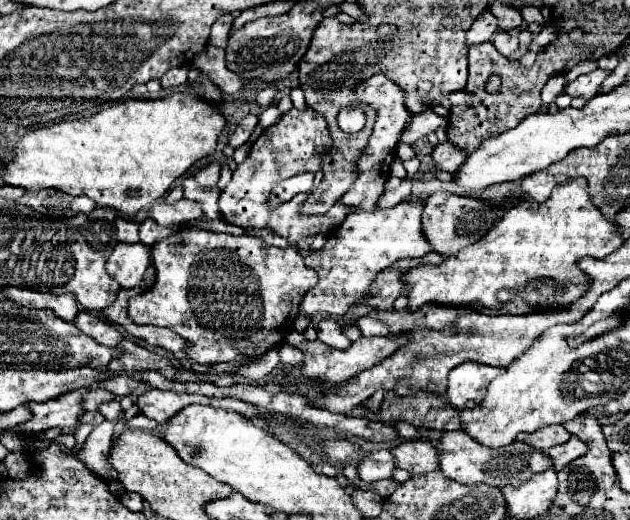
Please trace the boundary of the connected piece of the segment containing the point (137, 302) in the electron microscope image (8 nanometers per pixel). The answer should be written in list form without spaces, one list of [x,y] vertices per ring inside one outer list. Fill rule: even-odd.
[[[180,225],[172,235],[152,245],[152,263],[156,269],[154,285],[130,297],[128,317],[136,325],[156,325],[176,331],[194,347],[188,353],[198,363],[220,363],[236,357],[260,357],[282,343],[292,331],[302,297],[316,285],[318,275],[304,265],[296,243],[284,249],[270,247],[262,239],[234,237],[210,229]]]

